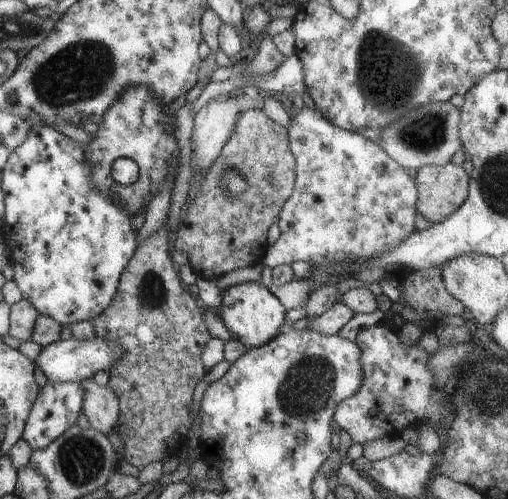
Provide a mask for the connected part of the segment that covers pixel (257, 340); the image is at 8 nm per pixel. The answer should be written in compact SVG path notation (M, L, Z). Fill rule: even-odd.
M248 281L226 287L222 292L220 306L220 318L226 330L229 331L231 338L240 341L248 348L262 346L265 342L268 342L268 339L271 339L276 333L280 332L278 328L282 328L280 324L282 324L285 312L287 311L280 304L280 301L264 285L257 281Z

